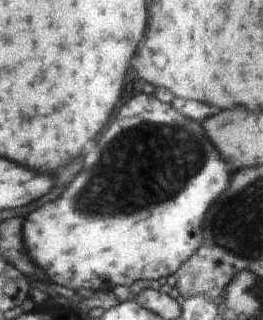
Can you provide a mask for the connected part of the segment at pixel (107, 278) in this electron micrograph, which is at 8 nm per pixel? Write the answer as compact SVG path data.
M138 93L132 99L128 99L118 109L116 117L108 125L108 129L102 133L102 137L98 139L96 147L84 157L82 171L68 185L66 191L55 201L46 203L46 205L42 205L42 207L24 216L23 243L27 250L27 255L40 269L40 278L75 290L78 294L90 294L99 290L111 291L117 286L130 287L138 280L146 280L148 283L159 279L164 281L167 276L178 272L178 269L201 247L204 215L210 209L210 205L218 199L218 195L222 191L226 191L226 187L230 183L232 175L230 169L228 169L230 165L226 161L222 161L220 157L220 153L218 153L211 140L206 136L200 122L190 121L188 117L178 113L171 104L160 102L152 95Z

